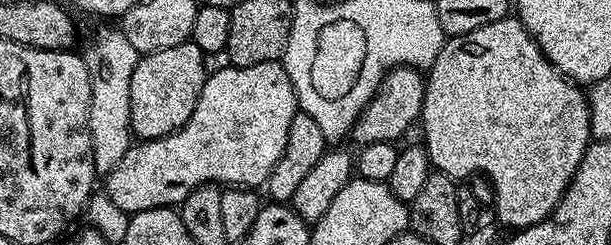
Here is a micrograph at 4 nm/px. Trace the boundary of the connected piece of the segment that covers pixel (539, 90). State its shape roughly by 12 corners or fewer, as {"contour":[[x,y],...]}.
{"contour":[[520,24],[453,35],[418,120],[441,175],[538,225],[593,142]]}

